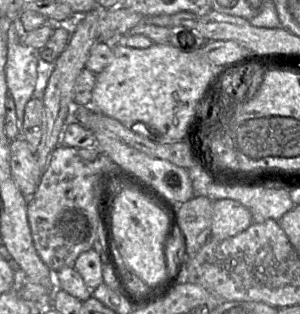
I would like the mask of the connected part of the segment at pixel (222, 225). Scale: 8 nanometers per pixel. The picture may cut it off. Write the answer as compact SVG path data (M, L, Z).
M213 201L210 240L224 240L246 230L253 224L250 211L238 201Z

